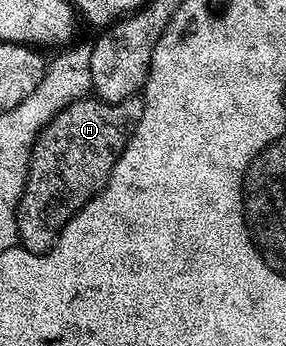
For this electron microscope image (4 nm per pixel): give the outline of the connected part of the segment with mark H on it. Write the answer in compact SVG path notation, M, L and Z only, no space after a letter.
M139 95L126 98L117 104L107 104L99 98L85 98L75 100L48 123L32 147L26 186L16 211L20 231L18 240L22 247L31 252L51 250L66 222L70 222L70 218L78 214L78 210L82 210L82 206L86 206L86 202L90 202L92 197L98 195L106 186L109 174L114 170L118 158L124 153L128 139L132 137L132 131L135 130L143 113L144 102Z

